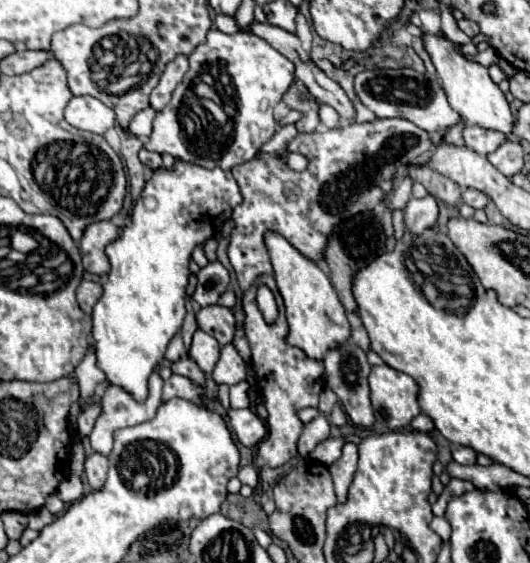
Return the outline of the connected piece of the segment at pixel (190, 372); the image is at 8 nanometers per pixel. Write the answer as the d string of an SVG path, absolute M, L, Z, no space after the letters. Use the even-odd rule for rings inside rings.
M182 356L180 360L176 360L172 364L172 372L188 376L188 378L194 378L194 382L198 382L198 384L204 386L204 374L202 374L202 370L198 368L198 364L190 356Z

